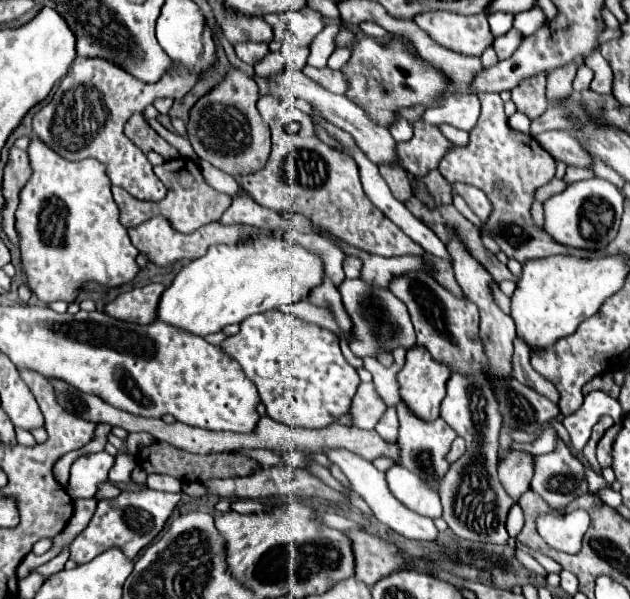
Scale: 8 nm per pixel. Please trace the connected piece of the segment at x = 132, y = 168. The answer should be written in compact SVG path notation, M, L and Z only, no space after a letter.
M76 57L70 71L58 83L52 99L34 115L34 133L68 161L82 161L86 157L98 159L106 167L112 185L126 189L132 197L160 201L166 195L166 188L158 181L146 153L124 135L124 123L134 113L142 113L144 107L154 103L158 97L182 99L192 91L198 83L198 75L178 61L172 61L172 65L174 67L156 83L144 83L106 59Z

